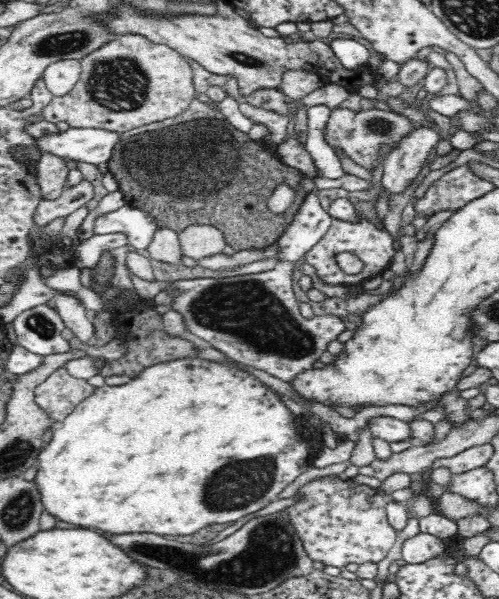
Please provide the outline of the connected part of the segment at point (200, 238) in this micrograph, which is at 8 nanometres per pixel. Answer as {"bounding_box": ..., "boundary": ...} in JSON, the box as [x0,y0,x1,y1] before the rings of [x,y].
{"bounding_box":[178,222,225,261],"boundary":[[[194,222],[181,230],[178,238],[181,244],[181,253],[199,261],[205,255],[219,253],[225,247],[225,235],[214,225],[205,225]]]}

